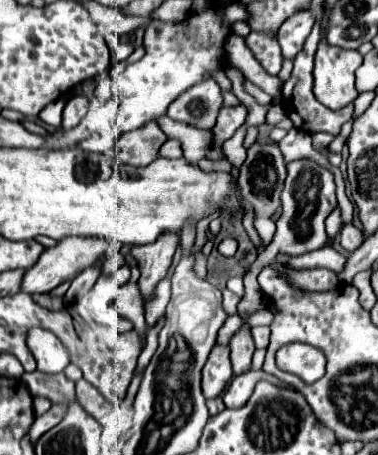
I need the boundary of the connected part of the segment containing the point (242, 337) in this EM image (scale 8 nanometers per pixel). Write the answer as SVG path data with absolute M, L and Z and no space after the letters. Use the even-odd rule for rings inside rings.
M247 322L243 324L243 328L239 332L233 334L229 348L231 348L231 362L233 362L235 376L247 372L251 368L251 356L255 350L255 344L251 338L251 326Z

